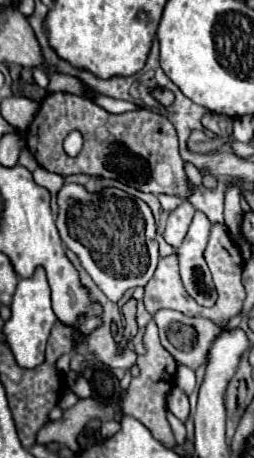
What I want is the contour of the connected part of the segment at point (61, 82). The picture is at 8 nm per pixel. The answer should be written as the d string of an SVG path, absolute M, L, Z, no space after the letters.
M51 72L51 84L47 88L49 92L69 92L69 94L81 94L85 88L77 78L63 76L57 72Z

